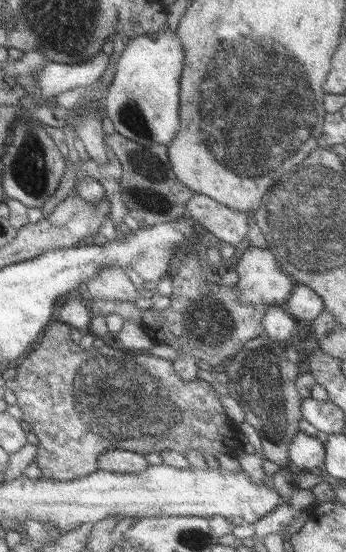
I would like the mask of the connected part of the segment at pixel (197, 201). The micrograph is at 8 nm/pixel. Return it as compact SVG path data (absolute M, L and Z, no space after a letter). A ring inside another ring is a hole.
M194 194L186 203L186 217L200 224L223 244L236 246L249 231L248 215L232 211L207 195Z

